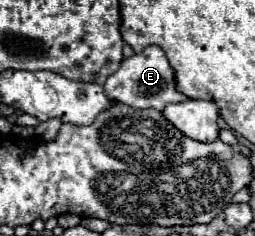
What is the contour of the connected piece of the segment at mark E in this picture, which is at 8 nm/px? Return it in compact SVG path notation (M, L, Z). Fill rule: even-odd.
M148 46L142 52L124 58L122 66L118 72L114 72L106 84L104 84L106 94L122 104L128 104L132 108L154 108L158 112L164 112L164 108L172 102L184 102L186 96L182 92L176 90L176 78L174 78L174 70L168 64L168 58L164 54L162 48L158 46Z

